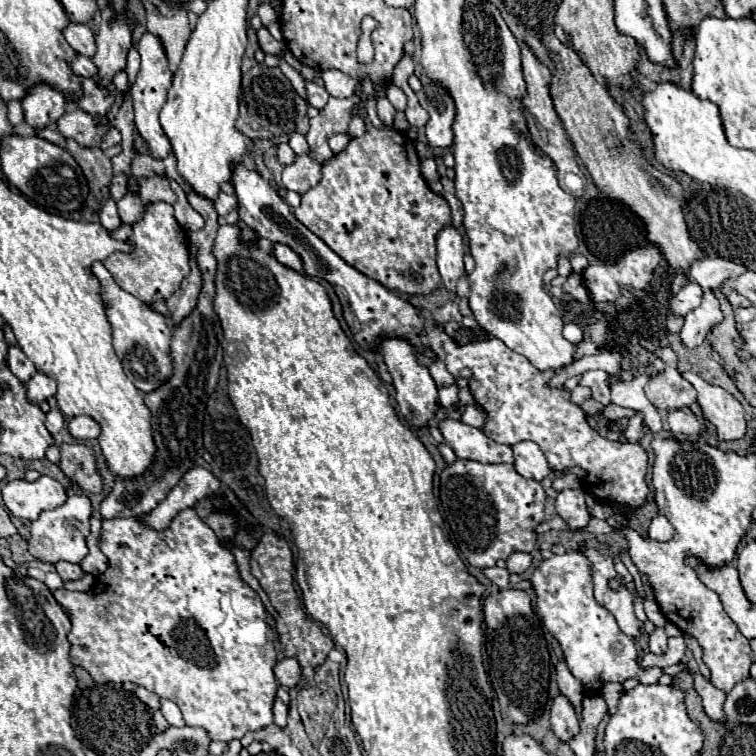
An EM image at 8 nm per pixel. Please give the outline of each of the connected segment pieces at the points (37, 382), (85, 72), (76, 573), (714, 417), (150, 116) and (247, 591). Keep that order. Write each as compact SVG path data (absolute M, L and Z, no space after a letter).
M34 374L30 382L26 382L28 400L34 404L42 404L44 400L52 398L54 392L56 392L56 380L52 380L46 374Z
M78 54L76 56L76 60L72 62L72 68L74 68L74 72L78 74L78 76L84 76L84 78L98 78L98 68L94 66L94 62L92 62L92 58L88 58L88 56L82 56L82 54Z
M58 562L58 564L56 564L56 572L58 572L58 576L60 576L64 582L68 582L68 580L78 580L78 578L84 576L82 568L80 568L78 564L70 564L70 562Z
M686 372L684 378L696 388L698 402L704 418L716 426L716 436L722 442L738 440L746 434L746 418L740 402L730 396L724 388L704 382L698 374Z
M146 32L140 42L136 44L138 46L138 52L140 52L140 70L138 70L138 76L136 76L136 82L132 84L132 98L134 98L134 124L136 124L136 130L138 134L150 144L150 152L154 158L166 158L172 150L170 150L170 142L158 122L158 116L160 116L160 110L166 102L166 94L172 86L172 72L168 68L168 58L164 54L164 48L160 44L160 40Z
M194 508L182 510L170 524L168 530L156 532L142 524L136 518L112 518L112 520L102 520L102 530L100 530L100 550L108 558L108 570L98 578L98 584L90 592L70 592L66 588L54 590L54 598L58 604L66 606L70 610L70 620L72 620L72 630L68 634L70 642L70 660L74 666L80 666L90 672L94 680L100 684L104 682L132 682L136 686L144 686L146 690L154 692L160 698L168 698L174 704L178 704L182 718L188 726L202 726L210 732L212 740L224 740L230 742L234 738L242 738L246 732L256 732L262 728L268 728L274 724L272 716L272 704L274 696L278 690L278 682L274 678L274 666L276 666L276 652L268 652L268 624L266 624L266 610L260 600L260 596L242 582L238 574L236 560L230 550L224 550L218 536L198 518Z

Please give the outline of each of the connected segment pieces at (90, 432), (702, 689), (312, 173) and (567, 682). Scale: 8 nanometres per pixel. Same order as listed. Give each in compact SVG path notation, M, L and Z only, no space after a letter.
M76 416L68 422L68 434L76 440L94 440L100 436L100 426L90 416Z
M694 676L694 690L700 694L702 702L704 702L704 710L710 716L710 720L714 722L724 722L724 712L722 712L722 704L726 700L726 694L718 688L712 686L712 682L706 682L702 676Z
M296 156L296 160L288 166L284 166L282 170L282 184L288 188L288 190L294 190L298 194L304 194L308 192L310 188L314 188L320 178L322 178L322 172L320 172L320 164L314 162L310 156Z
M560 660L560 662L556 664L556 678L558 678L558 688L560 688L560 692L570 700L570 706L574 708L574 712L576 712L578 718L580 718L580 714L582 714L582 698L584 698L584 694L582 694L582 684L570 674L570 670L568 670L566 664L564 664L564 660Z

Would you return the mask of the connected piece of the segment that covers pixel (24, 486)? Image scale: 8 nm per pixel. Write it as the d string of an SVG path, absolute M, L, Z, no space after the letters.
M48 476L36 482L12 480L2 488L2 494L8 510L26 520L36 520L40 512L58 508L66 502L66 486Z

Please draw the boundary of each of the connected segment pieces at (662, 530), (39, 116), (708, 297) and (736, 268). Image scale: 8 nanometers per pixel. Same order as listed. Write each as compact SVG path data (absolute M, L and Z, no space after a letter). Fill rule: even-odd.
M656 516L656 518L652 520L650 528L648 528L648 536L654 538L654 540L666 542L666 540L672 538L672 534L674 534L674 528L672 528L672 524L670 524L664 516Z
M36 84L22 100L26 124L34 130L54 126L66 112L66 98L48 84Z
M704 290L702 304L684 316L684 326L680 328L682 344L688 348L700 346L706 340L710 328L720 320L722 320L722 312L716 296L710 290Z
M704 258L698 260L698 266L692 266L692 280L702 288L720 288L724 280L738 278L746 270L744 264L726 258Z

